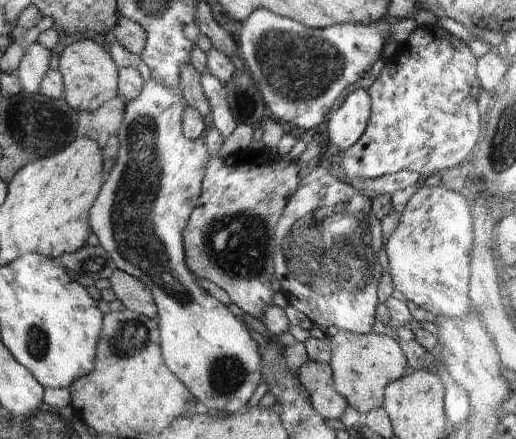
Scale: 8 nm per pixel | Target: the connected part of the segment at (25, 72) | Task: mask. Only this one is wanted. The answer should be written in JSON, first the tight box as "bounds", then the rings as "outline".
{"bounds":[17,42,51,94],"outline":[[[32,42],[25,45],[24,54],[17,69],[19,81],[21,81],[22,89],[30,94],[40,91],[40,85],[49,69],[51,52],[39,42]]]}

